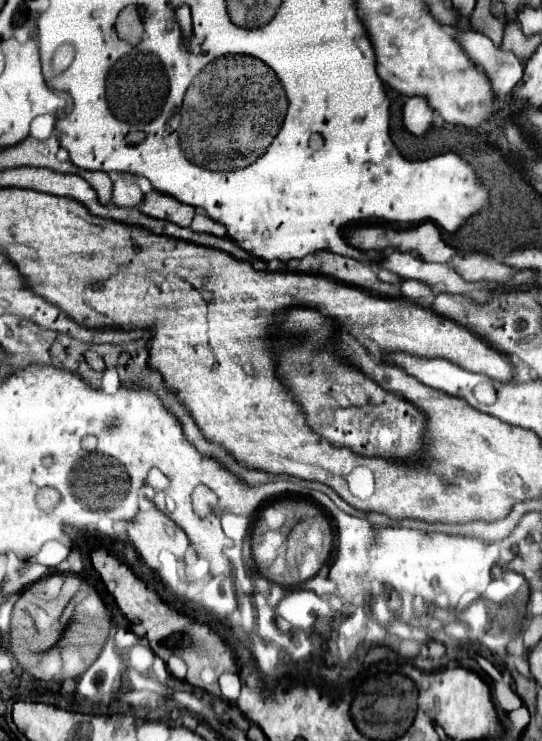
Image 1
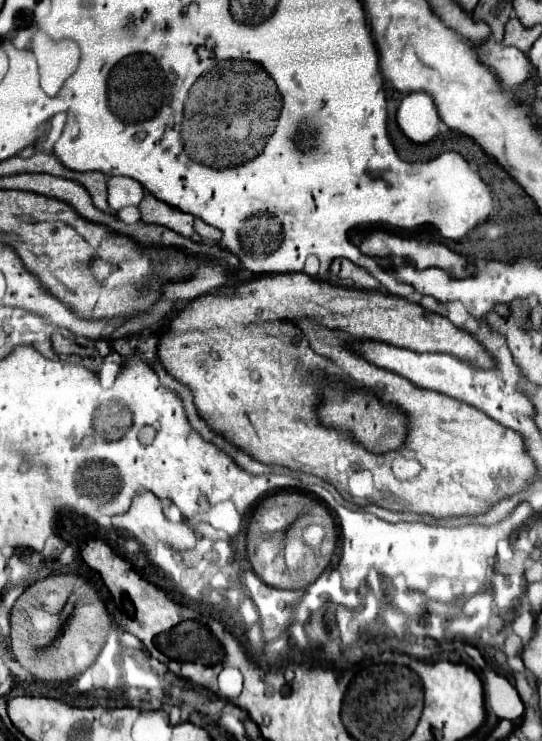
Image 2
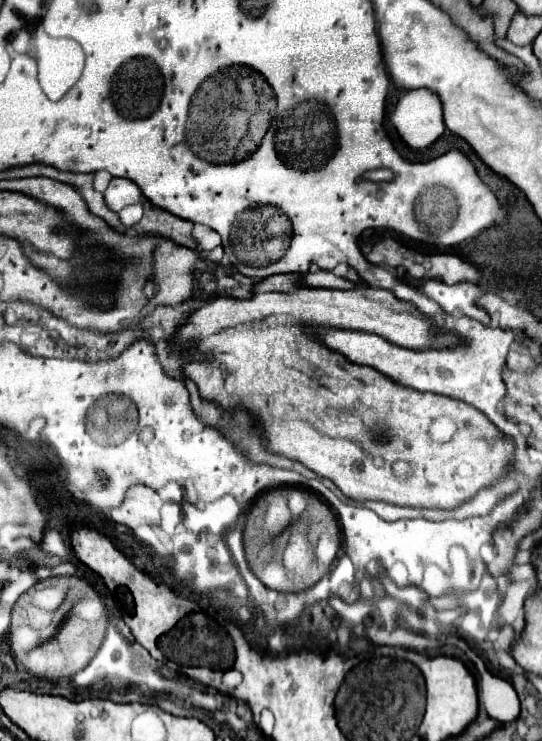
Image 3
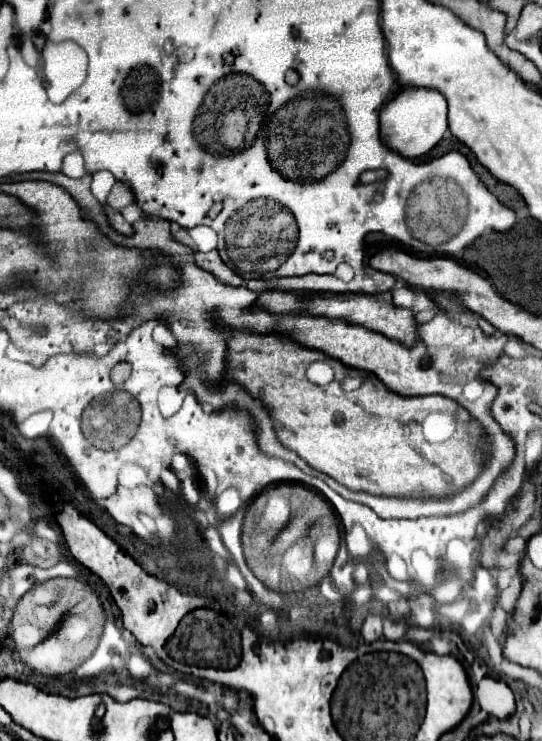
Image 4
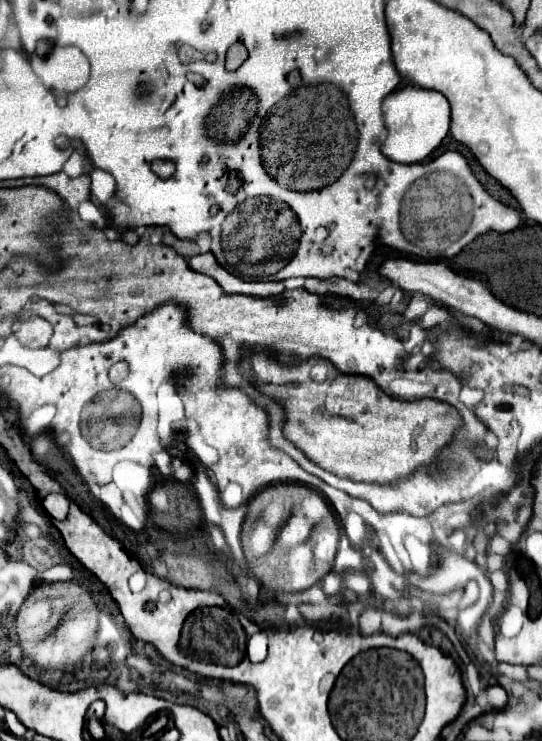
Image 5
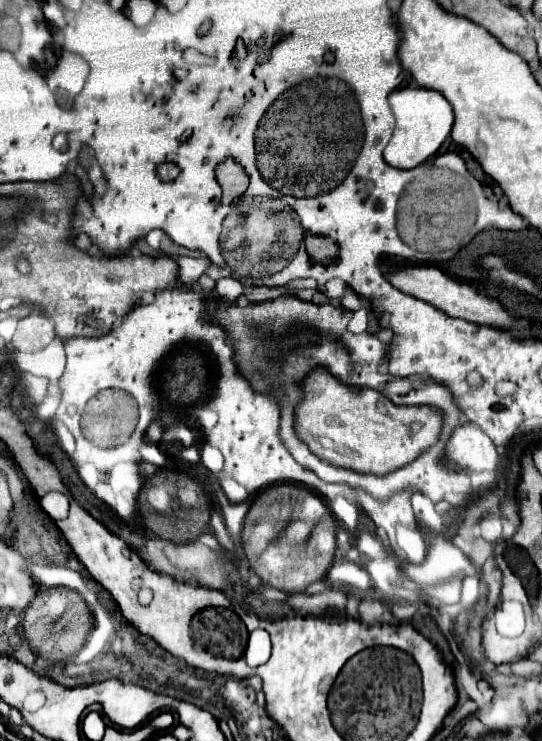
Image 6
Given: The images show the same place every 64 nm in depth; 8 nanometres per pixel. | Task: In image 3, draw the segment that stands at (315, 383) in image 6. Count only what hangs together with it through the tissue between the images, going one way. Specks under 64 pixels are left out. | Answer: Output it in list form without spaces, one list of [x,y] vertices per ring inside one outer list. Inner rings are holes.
[[[276,274],[276,276],[270,276],[270,278],[262,280],[260,284],[256,284],[254,286],[254,296],[250,300],[214,298],[214,300],[204,302],[204,306],[192,314],[188,324],[178,330],[178,342],[196,340],[198,350],[200,352],[210,352],[212,360],[210,362],[186,362],[184,372],[186,372],[186,376],[190,380],[196,382],[202,398],[218,402],[224,408],[246,406],[258,418],[258,424],[262,428],[266,446],[272,452],[288,456],[292,460],[298,460],[304,466],[308,466],[312,472],[330,478],[346,496],[350,496],[354,500],[382,500],[382,502],[390,502],[390,504],[398,504],[398,506],[412,506],[412,508],[454,508],[460,502],[474,496],[480,488],[494,482],[494,478],[504,474],[504,470],[508,470],[508,460],[510,460],[510,456],[514,452],[514,444],[502,432],[498,432],[498,428],[494,428],[480,412],[476,412],[476,408],[472,408],[468,404],[462,404],[458,400],[452,400],[448,396],[436,396],[436,394],[430,394],[430,392],[416,392],[416,390],[410,390],[410,388],[402,388],[402,386],[394,384],[392,380],[386,380],[384,374],[372,372],[370,366],[356,366],[356,364],[348,362],[342,354],[336,354],[336,352],[328,350],[322,342],[318,342],[318,338],[314,338],[310,334],[310,326],[314,326],[314,324],[316,326],[326,326],[326,328],[344,328],[344,330],[362,330],[362,332],[380,334],[388,342],[394,342],[398,346],[406,346],[406,348],[412,348],[412,350],[418,350],[418,348],[444,348],[446,344],[452,346],[454,340],[456,340],[452,334],[450,336],[448,334],[434,334],[432,332],[432,318],[418,312],[412,304],[400,302],[390,290],[366,288],[366,286],[354,288],[354,290],[306,288],[306,286],[300,284],[298,274]],[[314,366],[324,372],[322,378],[316,378],[316,388],[314,388],[314,378],[312,378],[312,368]]]

